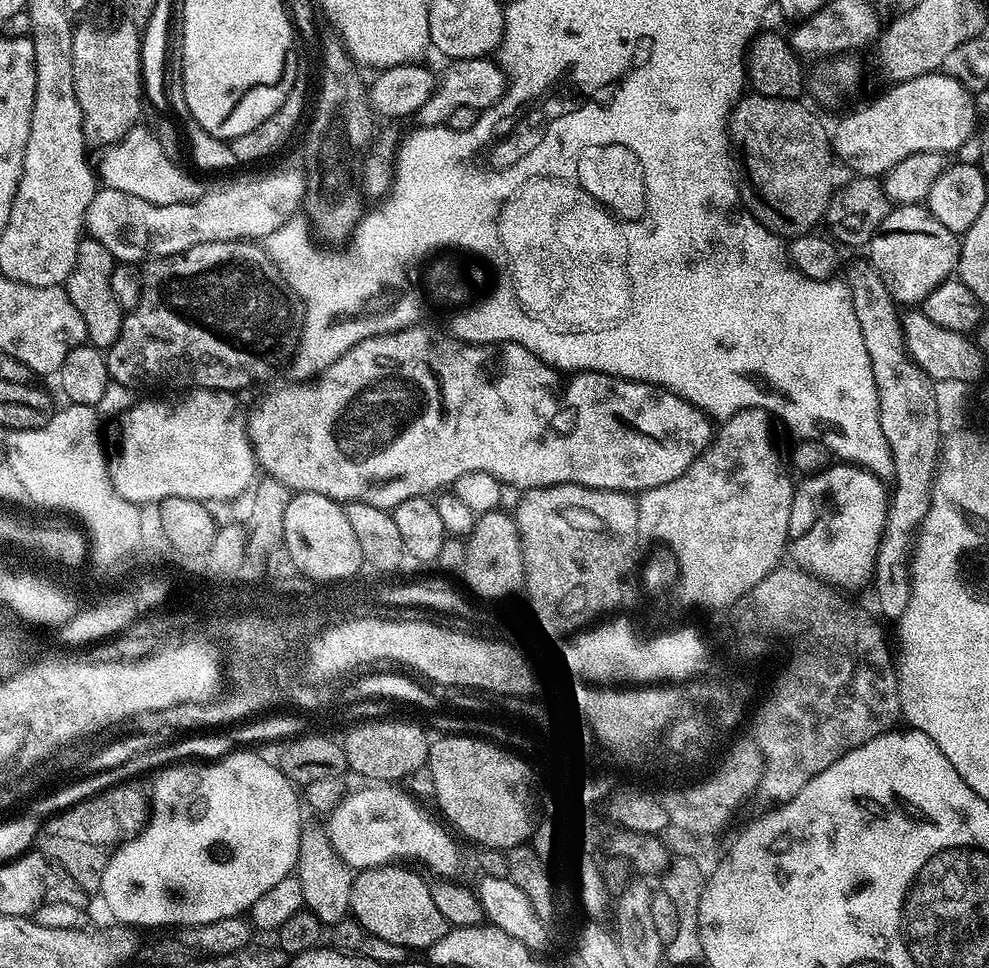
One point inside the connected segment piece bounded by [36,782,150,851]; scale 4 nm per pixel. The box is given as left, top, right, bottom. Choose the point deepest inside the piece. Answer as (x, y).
(116, 814)

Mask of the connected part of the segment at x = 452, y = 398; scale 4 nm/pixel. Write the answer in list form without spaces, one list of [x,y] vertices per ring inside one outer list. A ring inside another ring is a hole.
[[[413,326],[385,336],[366,338],[358,342],[358,346],[346,350],[346,354],[342,354],[342,358],[335,360],[318,378],[289,383],[289,388],[280,388],[277,392],[262,397],[260,405],[246,416],[248,439],[252,441],[252,453],[256,455],[257,465],[267,475],[284,483],[293,493],[317,492],[331,500],[357,500],[391,510],[406,502],[406,498],[431,497],[455,485],[456,480],[462,478],[462,474],[474,474],[474,470],[482,470],[498,478],[501,485],[513,484],[517,490],[549,488],[555,484],[577,484],[598,490],[639,494],[654,486],[666,486],[666,482],[674,482],[674,478],[681,476],[707,450],[714,439],[714,424],[710,417],[702,409],[696,408],[665,388],[656,388],[652,384],[643,384],[637,380],[624,380],[620,376],[607,376],[601,372],[578,372],[569,375],[568,381],[564,381],[565,377],[557,369],[530,354],[526,346],[465,344],[448,334],[444,334],[444,337],[432,336],[428,328],[431,327]]]

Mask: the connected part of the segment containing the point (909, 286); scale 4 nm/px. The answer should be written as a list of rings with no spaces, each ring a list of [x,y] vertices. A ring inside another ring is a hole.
[[[901,204],[893,207],[888,213],[888,217],[877,226],[876,232],[866,245],[868,251],[867,259],[878,270],[882,282],[886,282],[886,290],[896,299],[897,305],[912,304],[908,306],[923,305],[924,299],[934,290],[942,281],[949,279],[957,271],[960,262],[961,241],[957,233],[946,230],[934,214],[930,214],[927,207],[920,204]]]

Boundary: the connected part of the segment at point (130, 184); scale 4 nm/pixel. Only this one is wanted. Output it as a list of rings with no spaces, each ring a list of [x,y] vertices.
[[[133,130],[103,153],[104,161],[98,164],[98,176],[107,187],[134,194],[151,204],[186,204],[199,200],[202,187],[188,172],[183,172],[175,159],[164,152],[155,131]]]

